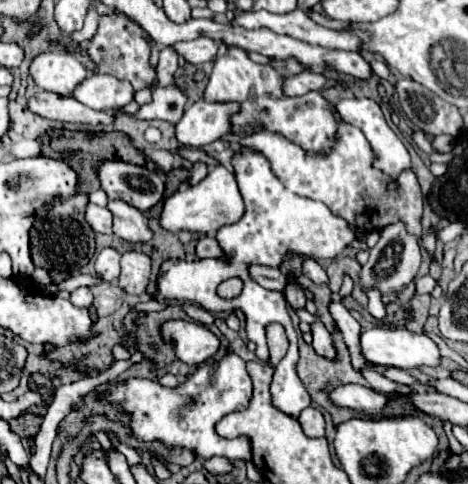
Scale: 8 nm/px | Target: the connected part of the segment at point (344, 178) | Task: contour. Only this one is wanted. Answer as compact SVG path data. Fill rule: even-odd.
M340 122L338 134L336 134L336 144L326 156L316 156L316 154L306 154L300 146L294 142L286 140L282 134L274 134L268 130L246 134L246 136L236 136L236 134L224 134L222 140L234 142L242 148L250 148L258 154L264 154L264 158L270 162L272 172L276 178L294 194L310 198L310 200L320 200L324 202L330 212L338 218L344 218L350 228L356 234L356 240L364 242L366 236L374 230L382 232L386 226L404 222L408 234L420 236L422 226L422 194L420 194L420 184L416 180L416 174L406 168L398 174L394 180L396 186L390 186L390 176L384 174L382 170L374 168L374 152L356 126L350 126L346 122Z

